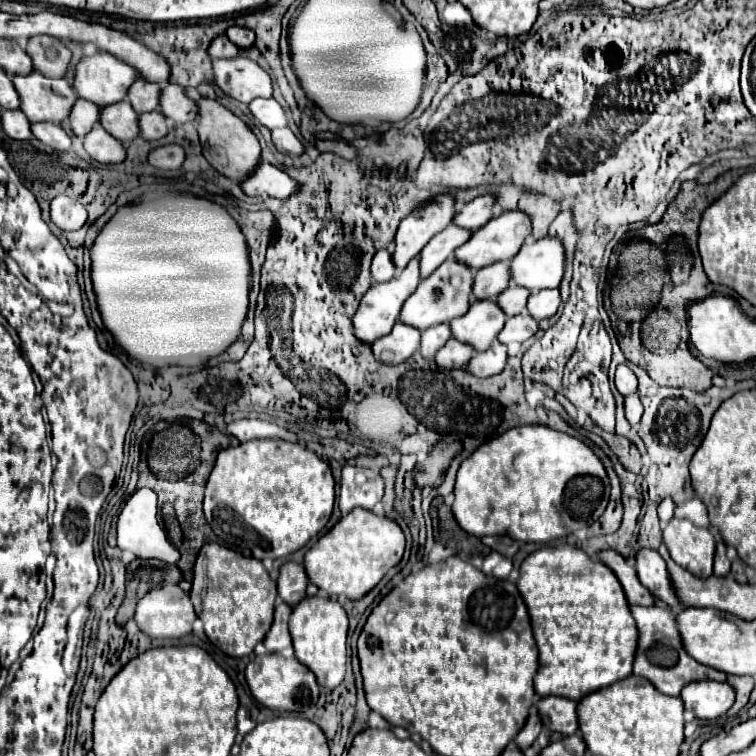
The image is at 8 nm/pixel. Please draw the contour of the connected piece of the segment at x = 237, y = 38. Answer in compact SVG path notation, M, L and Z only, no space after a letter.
M231 26L227 30L227 38L237 44L241 50L247 50L255 44L255 32L249 30L249 28L243 28L243 26Z

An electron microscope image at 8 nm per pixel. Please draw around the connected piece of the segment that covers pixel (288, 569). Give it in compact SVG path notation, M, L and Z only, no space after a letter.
M287 562L281 566L277 590L279 590L279 596L283 602L287 602L289 606L297 606L305 598L307 586L309 586L309 580L307 580L305 568L301 564Z

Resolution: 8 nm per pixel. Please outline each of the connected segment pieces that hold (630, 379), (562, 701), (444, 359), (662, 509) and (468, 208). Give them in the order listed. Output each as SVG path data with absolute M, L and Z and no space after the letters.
M627 364L617 366L617 370L615 370L615 386L623 396L627 396L627 394L637 390L637 376L629 370Z
M541 698L539 715L543 724L549 724L551 730L561 732L565 736L571 736L579 730L577 702L567 702L567 698Z
M451 338L437 354L435 354L435 362L441 368L465 368L467 362L471 360L475 350L471 350L471 346L467 346L465 342L459 342L457 338Z
M665 498L661 504L659 504L659 520L661 520L661 526L665 526L671 516L673 516L673 510L675 510L675 504L671 498Z
M483 194L477 196L475 200L467 202L463 206L463 210L455 216L455 224L469 228L469 230L477 230L483 224L487 224L491 220L491 216L495 214L495 206L497 206L497 198L491 194Z

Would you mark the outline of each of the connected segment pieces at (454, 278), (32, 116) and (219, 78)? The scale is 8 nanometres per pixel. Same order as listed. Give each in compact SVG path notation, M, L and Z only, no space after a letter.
M449 258L433 274L429 274L427 278L423 278L419 282L417 290L403 304L399 320L409 324L409 326L415 326L419 330L425 330L425 328L435 326L435 324L449 324L453 318L465 314L465 310L469 308L469 304L471 304L471 286L473 286L471 268L461 264L455 258Z
M37 70L27 76L11 78L21 96L21 110L31 122L55 122L65 124L73 102L79 100L73 84L65 78L53 80Z
M237 56L231 60L215 60L213 70L217 86L243 104L251 104L255 98L273 96L271 76L249 58Z

